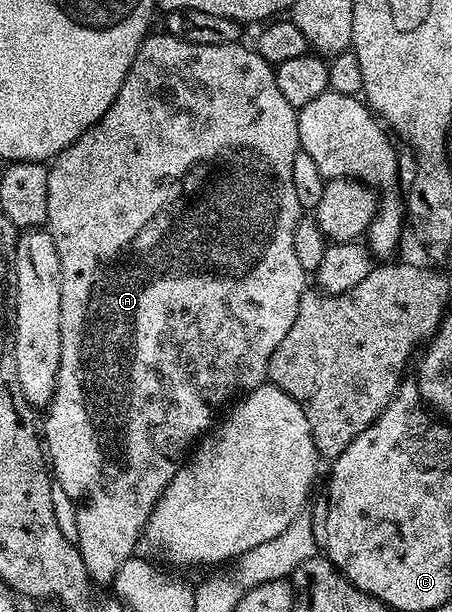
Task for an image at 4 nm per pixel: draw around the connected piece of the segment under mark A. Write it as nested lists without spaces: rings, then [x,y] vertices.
[[[166,34],[148,35],[133,58],[133,66],[129,70],[121,90],[117,90],[117,98],[113,98],[113,106],[109,106],[109,110],[105,110],[103,117],[89,130],[85,130],[85,134],[81,134],[81,138],[77,138],[77,142],[70,144],[60,156],[56,156],[54,160],[50,161],[47,169],[49,210],[47,211],[45,231],[53,238],[53,242],[57,246],[57,258],[61,262],[61,362],[57,370],[57,386],[51,403],[45,409],[47,421],[44,424],[42,421],[41,432],[45,437],[45,455],[53,469],[54,483],[59,484],[61,490],[65,490],[65,494],[69,494],[69,498],[75,503],[75,517],[77,518],[75,540],[81,558],[87,567],[91,583],[96,586],[110,585],[118,574],[120,566],[127,559],[136,555],[135,547],[141,544],[143,530],[148,518],[151,517],[155,503],[159,501],[161,494],[169,486],[169,482],[173,482],[177,470],[184,463],[188,453],[194,449],[197,441],[211,430],[213,421],[216,419],[215,408],[221,407],[222,404],[230,405],[236,398],[242,397],[265,383],[269,358],[273,358],[273,350],[277,350],[281,338],[285,338],[285,334],[289,334],[289,326],[293,326],[293,318],[297,318],[297,306],[309,284],[308,273],[303,271],[301,262],[297,262],[297,254],[293,254],[293,230],[297,228],[297,222],[305,212],[305,209],[297,202],[297,189],[293,187],[293,158],[301,151],[299,147],[299,113],[281,95],[281,89],[277,86],[275,68],[267,64],[265,58],[261,58],[254,47],[246,48],[245,44],[240,42],[221,46],[205,46],[185,42],[181,38]]]

